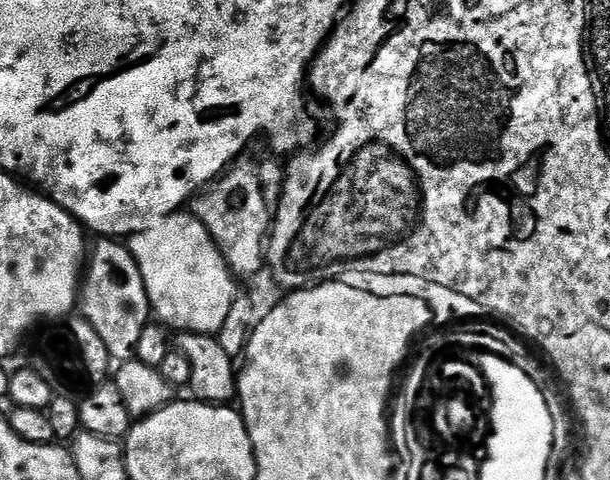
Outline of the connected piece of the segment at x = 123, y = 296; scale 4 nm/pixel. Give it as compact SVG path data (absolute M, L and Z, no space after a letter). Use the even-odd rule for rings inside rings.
M105 237L94 247L92 244L81 280L79 311L88 323L95 325L95 333L103 337L110 360L118 364L136 360L139 337L151 322L151 308L143 273L124 242Z

